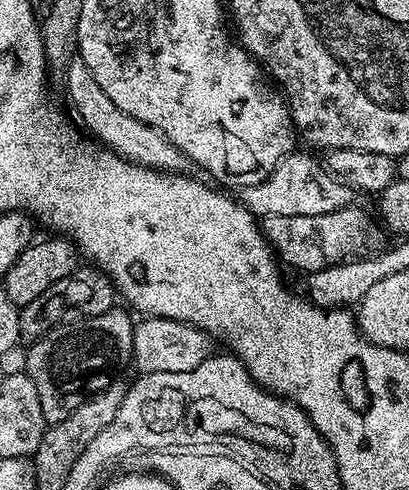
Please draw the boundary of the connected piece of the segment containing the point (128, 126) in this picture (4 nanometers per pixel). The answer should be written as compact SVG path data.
M74 57L70 61L63 72L63 78L65 78L65 91L69 94L82 125L90 131L88 134L98 144L116 152L122 159L130 159L133 163L152 167L154 171L181 173L186 170L185 154L175 149L175 145L171 145L171 141L167 141L167 137L163 137L161 131L131 117L131 113L123 113L123 109L119 109L119 105L115 105L115 101L111 101L111 97L107 97L103 89L99 89L99 81L91 77L91 69L87 69L87 65L80 57Z

